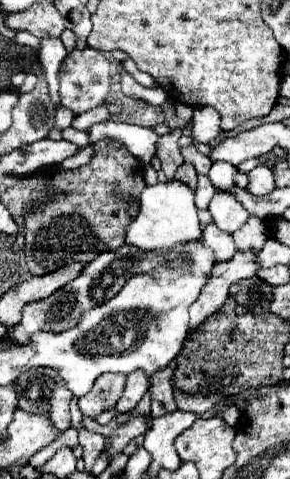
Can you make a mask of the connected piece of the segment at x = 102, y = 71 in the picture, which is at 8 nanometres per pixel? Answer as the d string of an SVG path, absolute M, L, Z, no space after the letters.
M76 47L72 53L66 55L62 65L64 67L58 71L58 81L60 81L60 101L66 109L80 115L106 101L110 93L110 61L102 51L92 47L86 49Z

